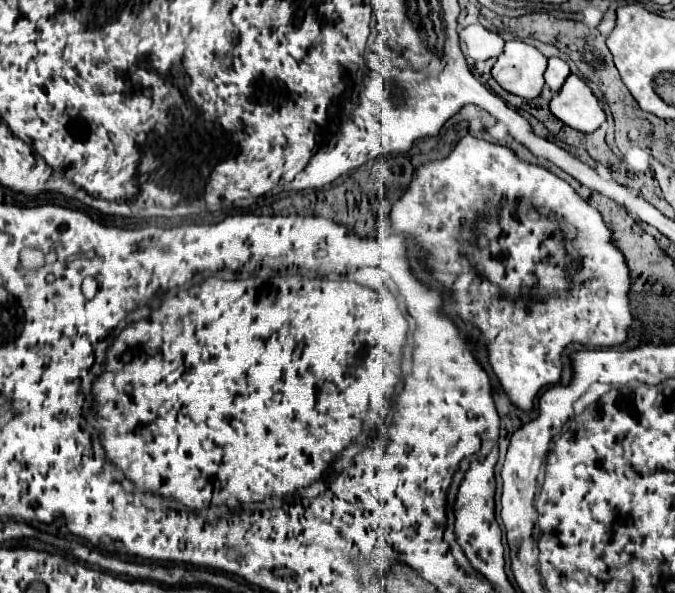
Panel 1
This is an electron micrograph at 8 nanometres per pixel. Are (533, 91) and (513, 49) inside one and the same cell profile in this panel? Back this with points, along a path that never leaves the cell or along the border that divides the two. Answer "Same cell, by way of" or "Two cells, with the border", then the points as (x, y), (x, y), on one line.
Same cell, by way of (525, 71)

